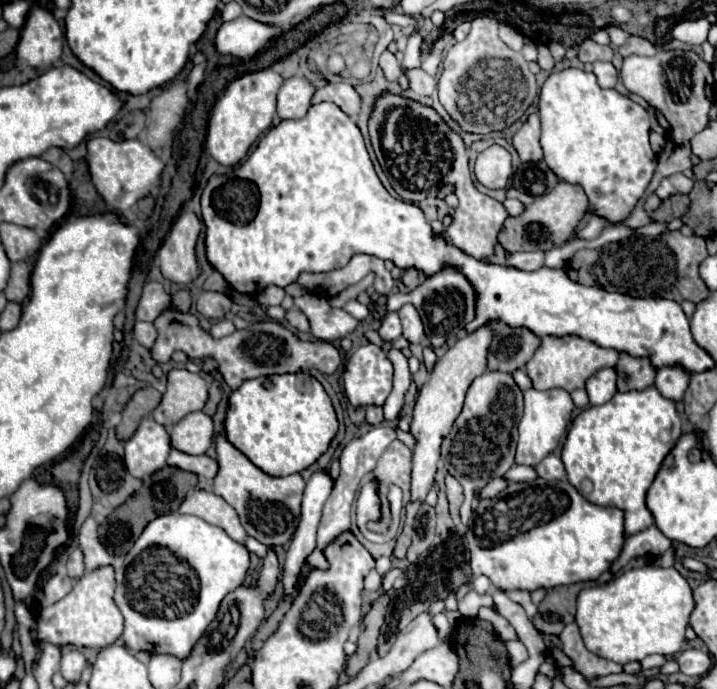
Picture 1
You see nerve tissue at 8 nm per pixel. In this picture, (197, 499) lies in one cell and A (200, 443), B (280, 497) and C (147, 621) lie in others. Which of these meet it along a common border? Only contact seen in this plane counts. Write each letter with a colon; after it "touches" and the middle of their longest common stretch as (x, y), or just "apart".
A: apart
B: touches (233, 508)
C: touches (214, 525)

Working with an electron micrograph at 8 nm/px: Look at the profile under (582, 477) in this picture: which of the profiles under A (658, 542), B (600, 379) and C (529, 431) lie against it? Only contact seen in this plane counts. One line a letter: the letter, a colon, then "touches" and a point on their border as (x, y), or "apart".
A: touches (640, 531)
B: touches (604, 402)
C: touches (566, 431)

